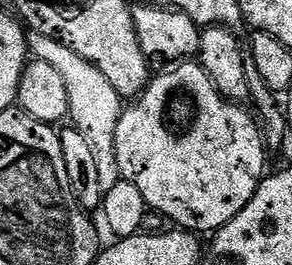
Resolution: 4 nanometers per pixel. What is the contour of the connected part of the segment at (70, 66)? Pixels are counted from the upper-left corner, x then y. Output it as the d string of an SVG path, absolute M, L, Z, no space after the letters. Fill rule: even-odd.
M31 34L28 47L33 58L48 61L64 77L64 85L68 85L68 105L70 106L69 122L88 141L92 149L92 158L96 160L96 174L100 176L100 185L106 192L120 180L118 162L116 161L116 125L120 125L120 117L124 110L124 100L116 89L108 82L108 77L96 69L80 53L76 53L68 45L56 41L47 35Z

